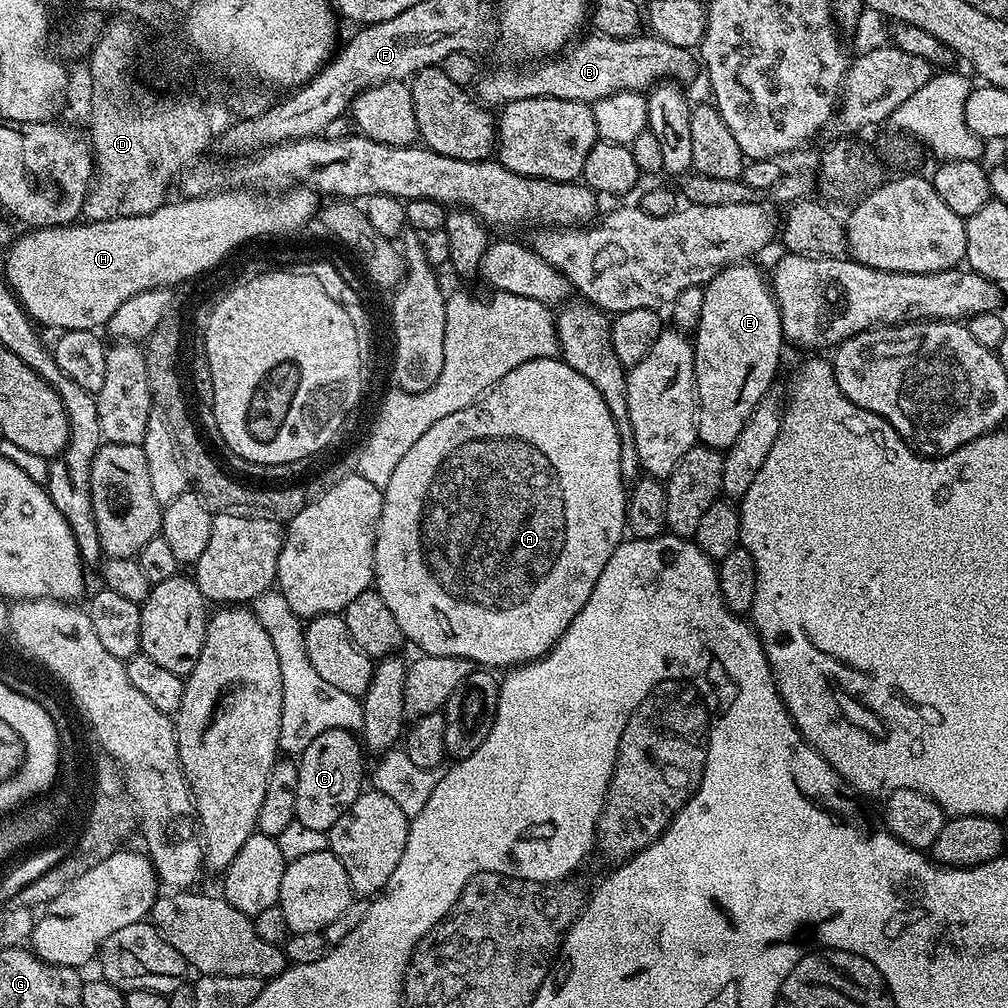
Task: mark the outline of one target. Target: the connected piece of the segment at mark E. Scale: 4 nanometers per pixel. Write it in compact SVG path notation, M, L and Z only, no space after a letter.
M752 262L731 264L721 269L703 286L702 318L694 330L694 374L696 375L696 435L708 448L726 450L742 434L746 418L754 414L758 402L773 391L776 371L780 368L780 351L786 348L780 311L766 283L766 276Z

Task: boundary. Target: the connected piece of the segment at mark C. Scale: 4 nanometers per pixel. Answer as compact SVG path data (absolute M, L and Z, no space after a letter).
M347 728L326 730L326 734L318 734L304 752L299 753L296 769L298 770L298 802L296 818L302 826L310 826L310 830L327 832L344 811L359 798L366 784L366 768L364 772L364 752L361 741L356 741L357 733Z

